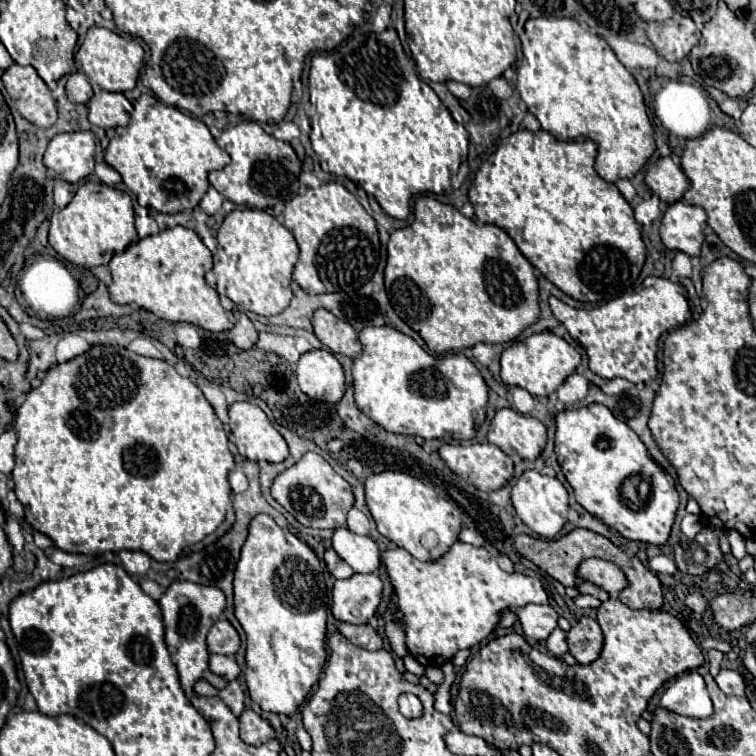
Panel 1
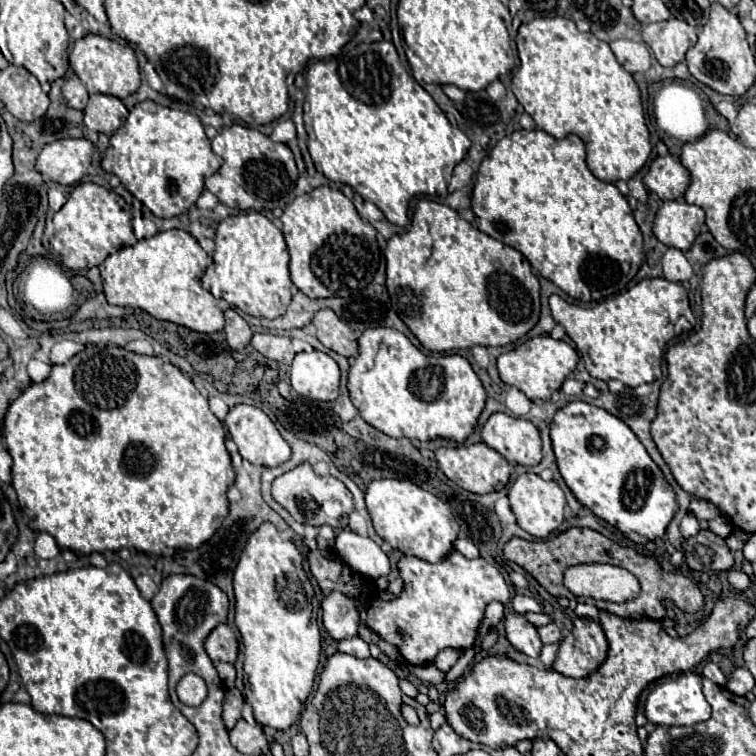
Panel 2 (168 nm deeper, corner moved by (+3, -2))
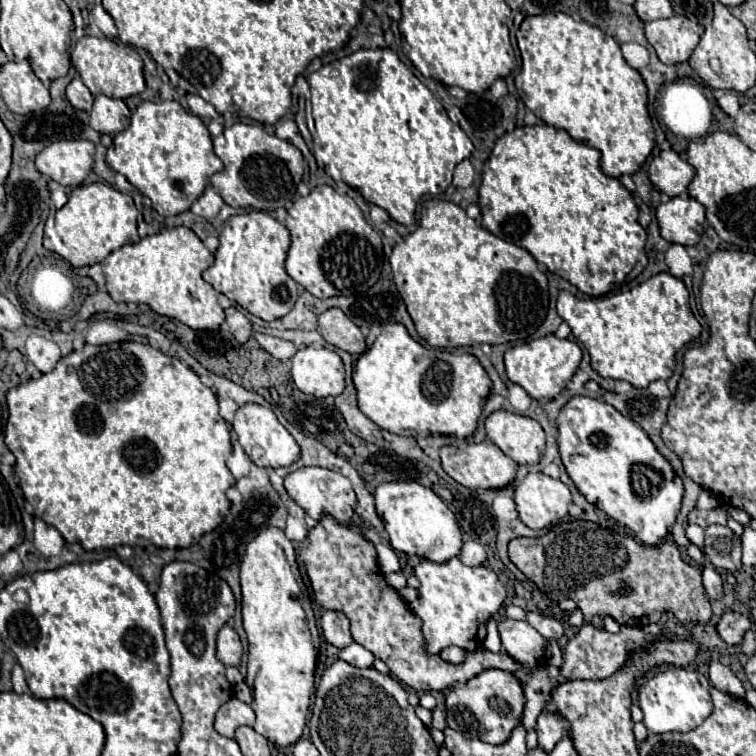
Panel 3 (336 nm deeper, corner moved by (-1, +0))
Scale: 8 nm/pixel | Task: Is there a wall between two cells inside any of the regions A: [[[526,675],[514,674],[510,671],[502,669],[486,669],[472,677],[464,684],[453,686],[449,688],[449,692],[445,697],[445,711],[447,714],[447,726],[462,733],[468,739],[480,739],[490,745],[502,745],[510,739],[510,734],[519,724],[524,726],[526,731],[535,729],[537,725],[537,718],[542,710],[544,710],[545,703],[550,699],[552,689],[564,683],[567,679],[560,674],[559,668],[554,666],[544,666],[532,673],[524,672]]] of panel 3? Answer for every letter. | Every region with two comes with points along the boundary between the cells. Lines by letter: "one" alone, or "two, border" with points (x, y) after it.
A: two, border (519, 675), (518, 677), (522, 681), (525, 694), (521, 723)

